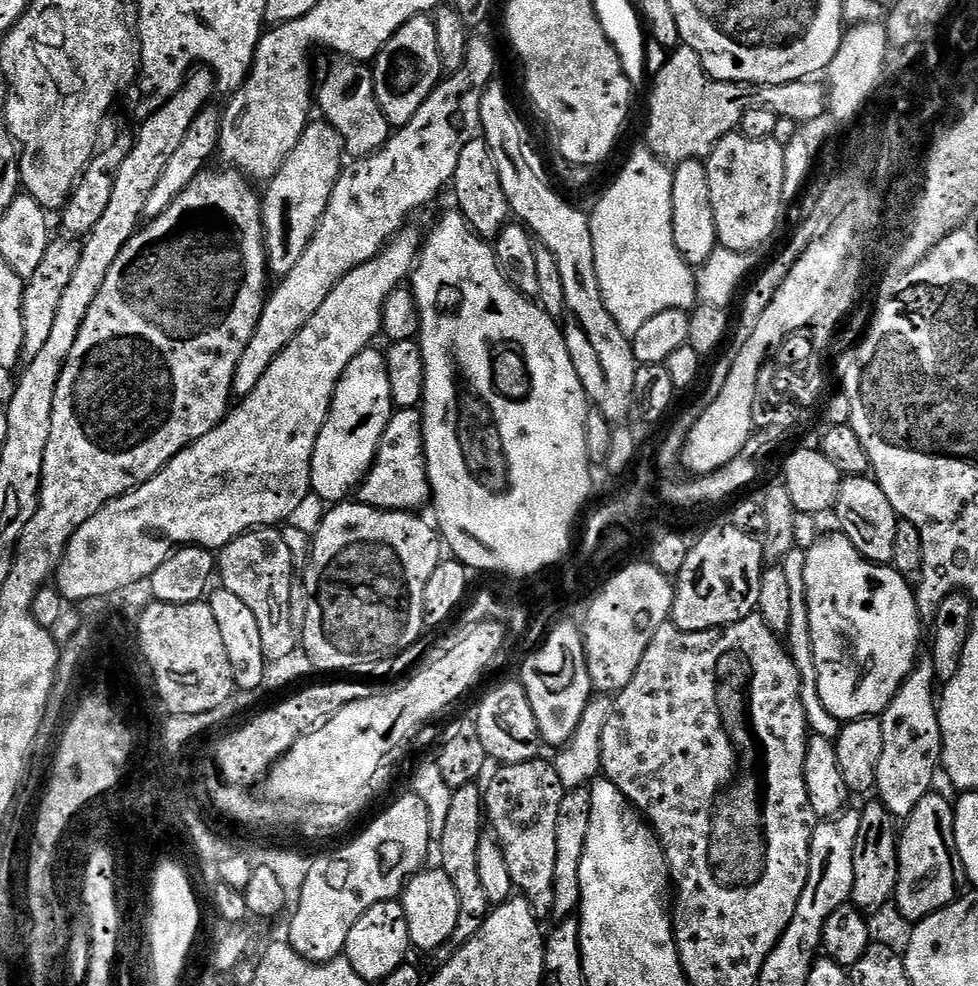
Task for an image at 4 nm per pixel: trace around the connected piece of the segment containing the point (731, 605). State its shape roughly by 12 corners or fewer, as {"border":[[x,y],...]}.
{"border":[[732,523],[702,533],[675,577],[671,623],[753,615],[763,543]]}

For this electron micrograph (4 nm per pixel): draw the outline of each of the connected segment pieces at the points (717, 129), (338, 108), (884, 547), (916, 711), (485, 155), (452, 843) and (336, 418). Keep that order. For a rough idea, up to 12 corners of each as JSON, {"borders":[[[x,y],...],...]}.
{"borders":[[[692,48],[660,68],[647,151],[703,161],[746,110],[808,126],[826,112],[819,79],[713,80]],[[333,59],[314,88],[319,115],[352,160],[372,156],[390,125],[371,67]],[[871,475],[841,479],[839,531],[891,565],[898,517]],[[931,663],[879,717],[874,792],[900,822],[942,768]],[[483,138],[454,170],[455,207],[482,240],[510,220],[498,162]],[[479,783],[455,789],[438,842],[439,867],[458,890],[453,945],[486,922],[478,878],[486,832]],[[385,353],[346,366],[312,455],[312,492],[344,502],[394,405]]]}

